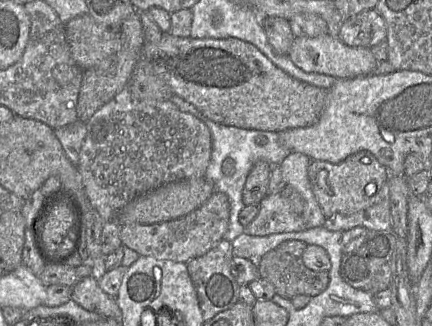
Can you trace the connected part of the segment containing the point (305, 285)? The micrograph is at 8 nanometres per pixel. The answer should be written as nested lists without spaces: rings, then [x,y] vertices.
[[[275,249],[258,262],[261,278],[271,283],[277,295],[289,300],[305,295],[315,297],[329,286],[329,272],[316,272],[304,264],[301,258]]]

